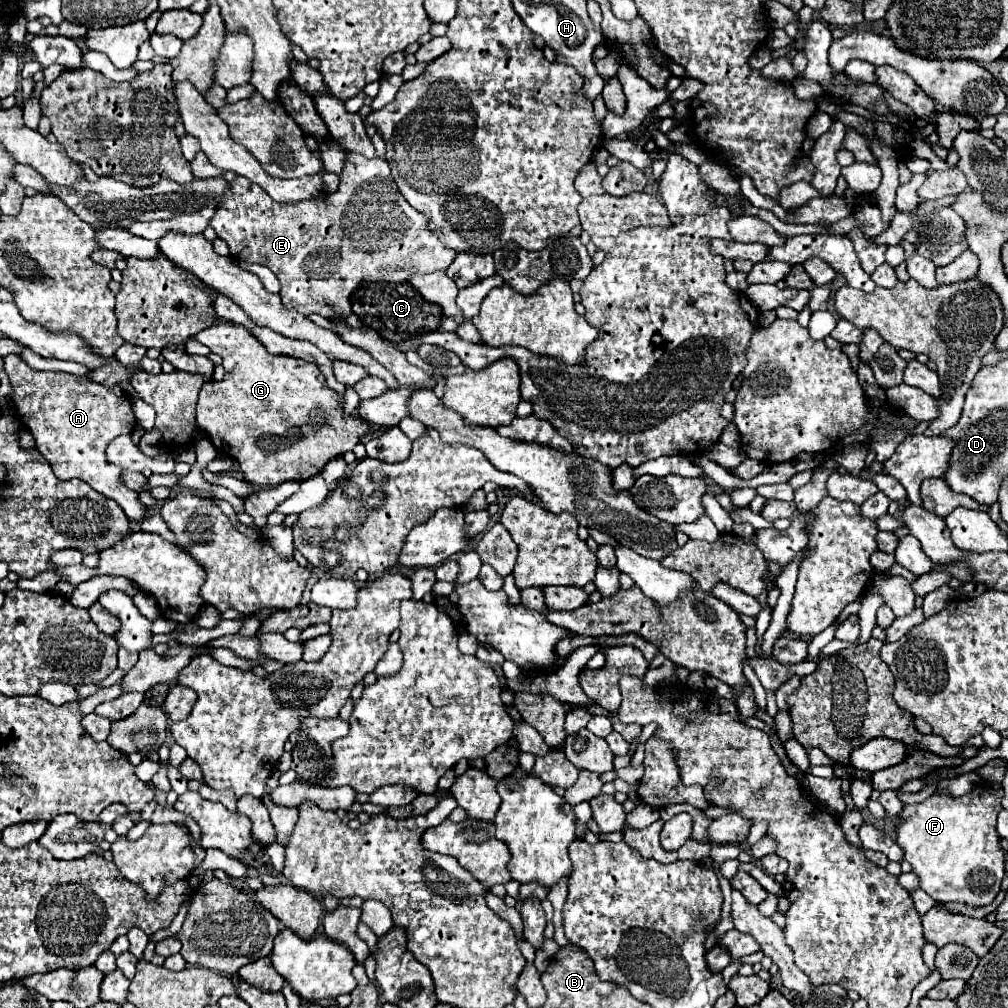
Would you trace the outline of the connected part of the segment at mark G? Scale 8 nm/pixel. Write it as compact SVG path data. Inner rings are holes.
M219 320L193 338L209 346L213 354L219 354L225 368L223 380L209 380L199 392L197 426L219 452L239 462L247 482L255 486L273 486L287 480L307 480L317 476L331 458L353 450L359 438L369 432L369 422L359 416L343 414L337 392L327 386L315 364L285 354L271 354L243 324Z

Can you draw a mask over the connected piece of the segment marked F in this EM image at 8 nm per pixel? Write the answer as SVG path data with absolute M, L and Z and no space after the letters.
M981 782L981 786L975 786L973 792L961 798L933 794L921 804L903 806L897 844L903 848L905 860L913 866L921 888L935 902L987 906L995 900L1005 876L1005 852L995 828L1001 796L987 782Z

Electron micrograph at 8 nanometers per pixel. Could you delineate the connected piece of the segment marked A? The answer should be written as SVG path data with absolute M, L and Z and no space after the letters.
M17 354L3 358L3 370L13 388L23 388L11 394L13 414L35 436L37 450L53 466L53 474L59 480L79 478L87 482L99 494L113 498L129 520L141 520L145 506L137 502L137 492L125 488L119 482L121 470L105 460L107 444L121 434L131 434L135 428L135 414L127 394L119 386L105 388L83 376L31 370Z

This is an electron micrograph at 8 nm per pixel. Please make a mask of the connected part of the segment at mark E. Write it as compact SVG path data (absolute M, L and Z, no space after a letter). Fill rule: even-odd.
M347 154L339 190L335 194L325 194L325 198L319 196L307 202L275 202L265 190L261 190L261 186L239 176L231 182L231 188L209 226L227 242L235 262L267 266L279 278L279 294L285 306L295 308L305 316L317 312L331 322L343 322L351 312L351 294L361 286L361 282L385 282L385 278L393 278L393 274L401 270L397 262L405 262L405 258L393 258L393 246L381 246L385 238L381 238L381 230L373 226L373 210L377 210L377 202L389 202L389 198L377 198L377 194L389 194L389 190L393 190L393 176L385 158L369 160L361 154Z

